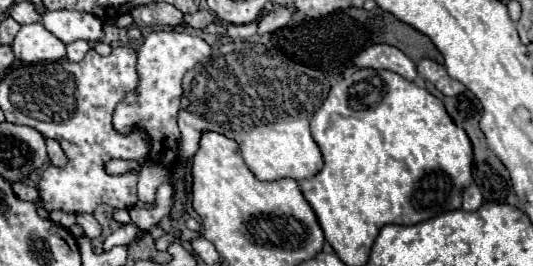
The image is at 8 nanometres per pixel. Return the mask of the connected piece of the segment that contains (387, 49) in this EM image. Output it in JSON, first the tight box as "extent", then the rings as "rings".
{"extent":[353,44,417,80],"rings":[[[373,44],[353,60],[355,68],[373,68],[373,70],[391,70],[407,80],[415,80],[417,72],[413,62],[395,46],[389,44]]]}

